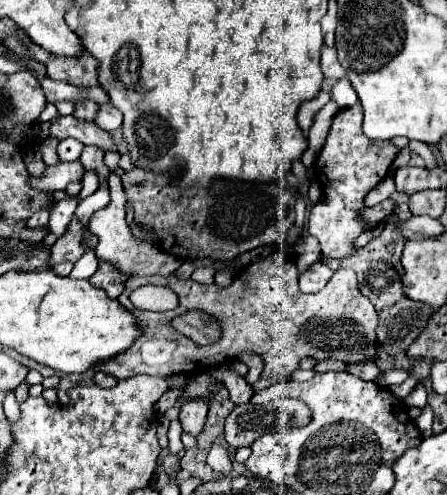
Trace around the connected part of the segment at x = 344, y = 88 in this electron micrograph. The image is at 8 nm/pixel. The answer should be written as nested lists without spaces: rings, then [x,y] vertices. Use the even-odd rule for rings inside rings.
[[[341,78],[341,80],[335,82],[331,98],[339,104],[339,108],[349,108],[349,106],[353,106],[353,104],[359,102],[357,100],[357,92],[353,90],[353,86],[345,78]]]

